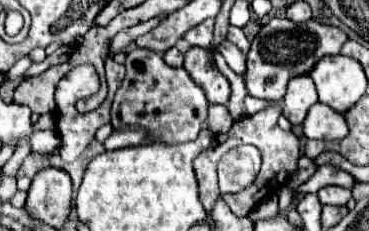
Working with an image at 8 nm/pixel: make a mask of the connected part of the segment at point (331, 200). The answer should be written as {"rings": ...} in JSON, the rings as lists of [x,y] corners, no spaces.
{"rings":[[[326,186],[322,190],[318,190],[318,198],[322,204],[332,204],[332,206],[346,206],[346,202],[350,200],[352,192],[346,188],[338,188],[338,186]]]}

